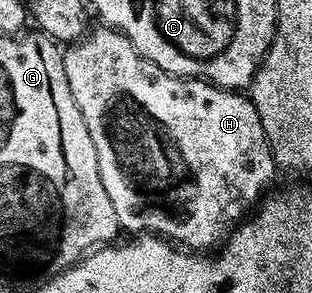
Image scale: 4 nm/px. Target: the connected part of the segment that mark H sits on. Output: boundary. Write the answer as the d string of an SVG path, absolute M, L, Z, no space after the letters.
M100 24L97 30L90 30L83 36L77 37L63 51L66 80L70 84L70 92L74 92L74 104L78 104L82 112L82 120L86 120L90 140L94 140L94 152L98 152L98 172L102 176L102 188L106 188L106 196L110 196L110 204L114 204L114 212L118 216L121 227L125 231L132 230L128 232L147 232L163 236L184 248L208 248L204 246L214 243L220 233L222 236L229 228L235 227L261 201L265 193L264 185L271 180L272 173L277 173L278 170L272 158L272 148L268 145L268 133L262 128L262 120L258 116L255 104L247 93L226 90L202 78L166 73L162 68L158 68L158 64L146 60L138 53L126 35L119 30L113 30L107 24Z

